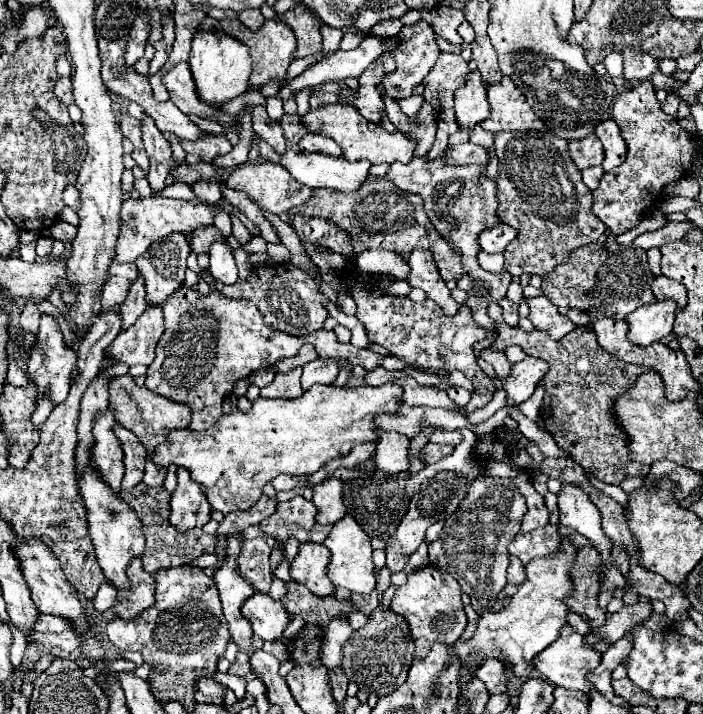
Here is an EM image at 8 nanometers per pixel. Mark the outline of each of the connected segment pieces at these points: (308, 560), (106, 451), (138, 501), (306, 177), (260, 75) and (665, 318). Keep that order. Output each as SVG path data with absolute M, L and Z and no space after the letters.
M302 544L290 566L290 576L314 596L326 598L334 594L334 584L328 578L328 548L322 544Z
M108 408L106 412L96 412L96 420L94 420L94 438L96 438L96 446L92 448L92 460L100 472L100 476L104 478L104 482L108 486L112 486L116 492L120 492L120 484L122 484L122 474L124 474L124 452L122 452L122 444L120 440L116 440L114 434L114 412Z
M138 484L130 492L124 492L124 500L128 504L132 504L132 508L136 510L136 514L142 522L142 532L144 532L144 538L146 538L142 562L144 562L146 572L156 574L158 570L168 570L168 568L188 564L190 560L202 556L204 552L214 552L214 548L216 548L214 536L208 536L198 528L188 530L186 534L180 534L180 532L174 530L174 526L168 522L168 516L170 516L168 502L170 502L170 498L168 498L168 492L164 488L150 488L146 484Z
M258 138L260 144L260 156L268 158L268 160L276 160L278 164L282 164L298 182L310 186L310 188L332 188L332 190L358 190L362 186L362 182L368 178L368 170L372 164L368 164L368 160L358 160L358 162L348 162L344 160L344 156L340 158L332 158L332 156L320 156L320 154L312 154L312 156L304 156L300 152L296 152L294 148L288 148L286 154L280 158L264 140Z
M206 16L198 30L204 32L206 28L212 28L212 30L220 30L236 40L240 40L242 44L246 44L250 48L250 56L252 56L252 74L248 78L250 86L264 86L268 80L276 78L280 82L284 82L284 76L286 76L286 68L290 66L292 62L292 52L296 50L296 38L292 36L292 32L288 32L288 28L284 28L284 22L280 20L266 20L262 28L258 30L250 30L250 28L242 28L242 24L238 20L210 20L210 16Z
M656 300L654 304L640 306L626 316L630 326L628 340L636 346L648 346L662 340L672 332L676 318L676 304L672 300Z

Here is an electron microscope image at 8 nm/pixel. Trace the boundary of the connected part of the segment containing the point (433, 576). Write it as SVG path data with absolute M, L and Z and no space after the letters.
M426 566L408 574L406 584L396 590L390 608L394 614L406 618L410 626L412 640L416 644L414 658L426 658L434 642L454 644L460 638L466 628L466 614L460 596L462 588L456 578L434 566Z

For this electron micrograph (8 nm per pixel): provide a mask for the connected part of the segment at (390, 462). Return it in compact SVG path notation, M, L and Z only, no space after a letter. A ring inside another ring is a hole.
M376 430L378 434L378 470L382 474L398 474L408 468L408 438L398 432Z

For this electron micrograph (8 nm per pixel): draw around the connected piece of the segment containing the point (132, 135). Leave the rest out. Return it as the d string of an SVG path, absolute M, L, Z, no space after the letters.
M124 114L124 116L122 116L122 122L120 122L120 128L122 128L122 134L124 134L126 138L132 140L132 144L134 144L136 150L144 150L144 144L142 144L142 130L140 130L140 120L136 120L136 118Z

